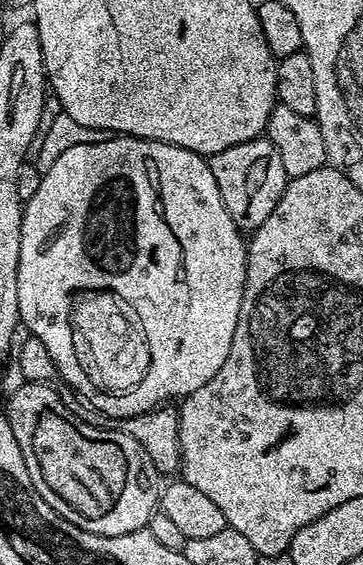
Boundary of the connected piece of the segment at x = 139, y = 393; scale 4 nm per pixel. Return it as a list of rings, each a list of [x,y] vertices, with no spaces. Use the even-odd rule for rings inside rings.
[[[112,135],[110,138],[99,138],[96,144],[71,144],[42,173],[37,192],[25,201],[23,217],[21,218],[21,246],[17,262],[17,302],[19,303],[19,319],[24,329],[30,335],[41,338],[45,342],[45,350],[49,350],[49,358],[57,366],[60,377],[64,381],[75,380],[81,384],[91,376],[87,368],[83,368],[83,360],[71,352],[71,340],[75,340],[75,332],[83,332],[83,336],[103,336],[103,316],[75,316],[83,304],[91,304],[95,296],[99,296],[101,288],[111,288],[114,292],[123,292],[135,308],[139,308],[139,316],[147,324],[152,338],[145,338],[145,330],[141,336],[131,336],[131,340],[115,340],[115,356],[107,356],[107,360],[87,360],[87,364],[95,364],[95,372],[99,372],[99,380],[103,380],[103,400],[97,402],[94,411],[101,414],[108,412],[114,418],[139,416],[143,412],[152,411],[167,400],[171,395],[182,398],[195,390],[195,384],[205,386],[217,370],[229,358],[229,346],[233,346],[233,330],[237,330],[237,318],[241,314],[243,291],[247,285],[247,245],[244,233],[229,218],[229,210],[225,210],[225,202],[221,202],[221,190],[217,190],[217,181],[213,178],[210,163],[204,157],[198,156],[193,150],[185,150],[181,146],[166,144],[160,140],[142,140],[136,136]],[[171,340],[171,360],[160,355],[157,358],[147,358],[149,350],[157,350],[157,346],[167,344]],[[159,366],[163,372],[171,375],[171,380],[159,380],[155,368]],[[139,376],[147,378],[143,388],[135,386]]]

